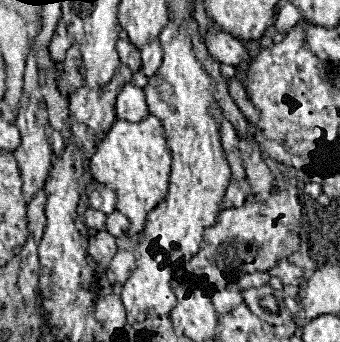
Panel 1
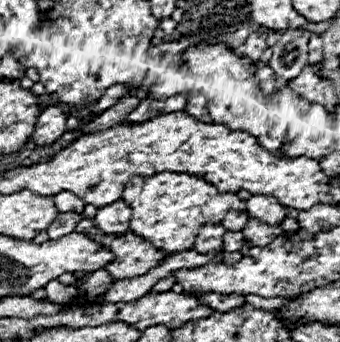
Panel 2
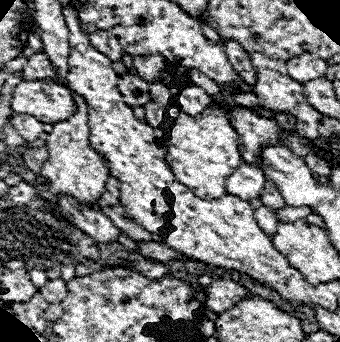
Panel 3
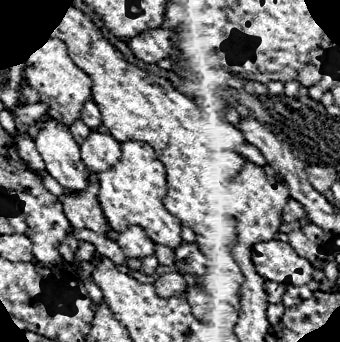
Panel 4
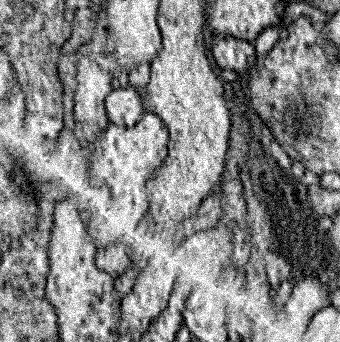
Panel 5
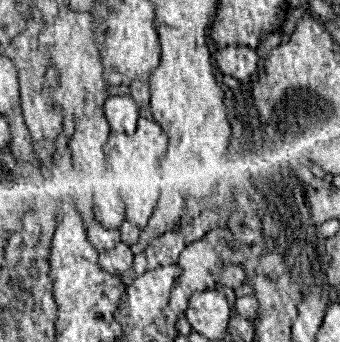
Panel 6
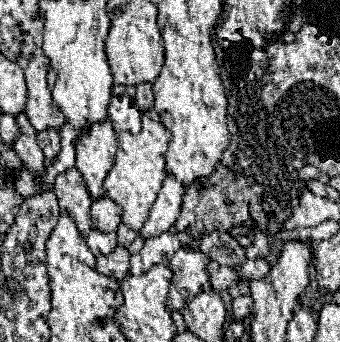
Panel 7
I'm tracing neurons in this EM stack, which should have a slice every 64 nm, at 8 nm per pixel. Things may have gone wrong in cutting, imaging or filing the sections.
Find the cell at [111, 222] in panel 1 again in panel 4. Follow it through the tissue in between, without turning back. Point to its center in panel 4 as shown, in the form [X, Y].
[166, 255]

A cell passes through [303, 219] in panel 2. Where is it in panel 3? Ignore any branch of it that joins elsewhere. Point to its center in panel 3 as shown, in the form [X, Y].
[102, 41]

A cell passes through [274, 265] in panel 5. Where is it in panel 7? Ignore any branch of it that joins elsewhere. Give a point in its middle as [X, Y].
[249, 270]

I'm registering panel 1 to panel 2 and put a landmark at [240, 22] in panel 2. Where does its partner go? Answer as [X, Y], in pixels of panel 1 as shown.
[310, 260]

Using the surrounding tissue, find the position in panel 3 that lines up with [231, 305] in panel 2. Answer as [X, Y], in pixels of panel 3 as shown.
[224, 38]

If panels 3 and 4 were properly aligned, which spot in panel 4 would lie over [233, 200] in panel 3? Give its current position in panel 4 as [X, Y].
[116, 135]

